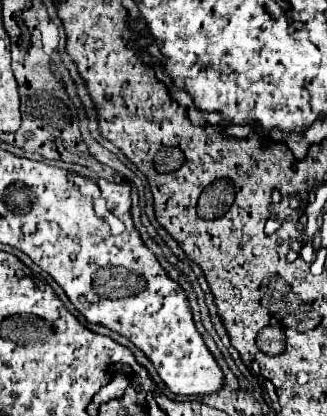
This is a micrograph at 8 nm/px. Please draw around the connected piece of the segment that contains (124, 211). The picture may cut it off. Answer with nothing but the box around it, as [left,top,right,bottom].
[97,180,131,224]

